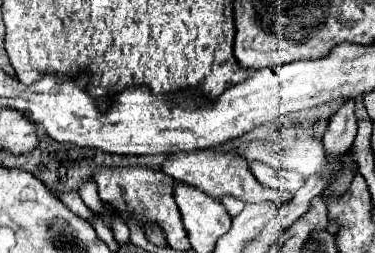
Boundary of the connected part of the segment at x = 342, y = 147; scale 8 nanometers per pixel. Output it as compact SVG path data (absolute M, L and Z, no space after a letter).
M347 98L341 108L331 116L331 130L327 130L325 138L321 140L331 154L345 154L357 134L357 118L355 118L355 102Z

